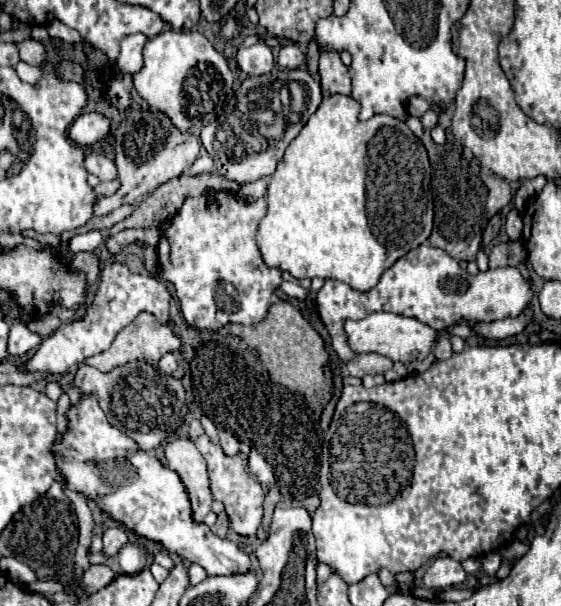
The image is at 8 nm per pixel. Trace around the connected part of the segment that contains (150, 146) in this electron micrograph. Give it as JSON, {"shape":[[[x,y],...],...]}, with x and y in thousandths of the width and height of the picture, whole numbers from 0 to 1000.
{"shape":[[[250,175],[228,182],[228,195],[203,215],[203,267],[210,267],[214,310],[203,323],[171,330],[168,353],[182,356],[217,337],[246,337],[264,317],[275,317],[292,300],[317,294],[339,271],[346,271],[357,241],[360,238],[349,224],[307,211],[303,198],[292,195],[292,188],[257,182]]]}

